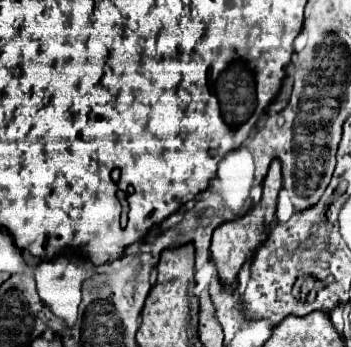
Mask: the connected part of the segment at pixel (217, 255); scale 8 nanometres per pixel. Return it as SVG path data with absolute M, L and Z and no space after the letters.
M274 159L270 163L268 175L266 175L266 179L262 183L262 199L260 199L260 203L252 205L252 209L246 215L242 215L242 217L238 217L234 221L226 221L226 223L222 223L220 227L214 229L210 253L212 253L212 259L216 263L218 275L220 275L222 283L226 283L226 285L232 285L236 281L238 269L244 265L246 257L250 257L254 253L254 249L262 243L262 237L266 237L266 229L270 229L270 225L274 223L276 197L278 197L278 191L282 187L282 173L280 173L280 169L282 169L280 159Z

